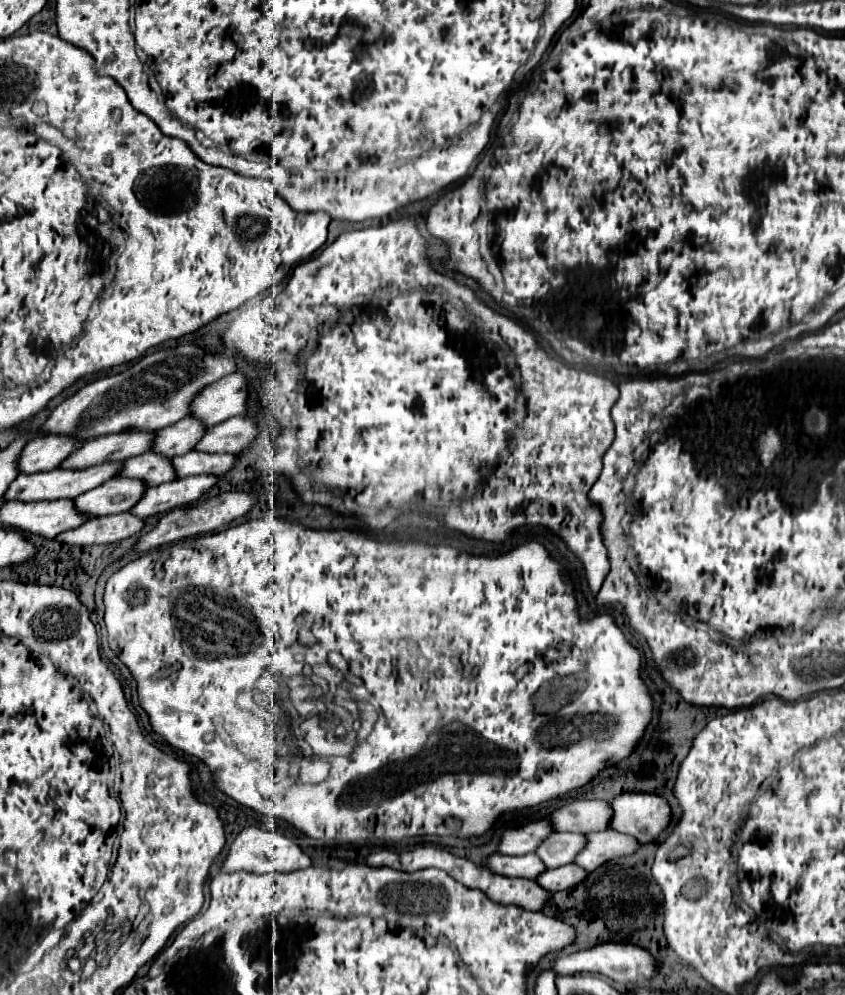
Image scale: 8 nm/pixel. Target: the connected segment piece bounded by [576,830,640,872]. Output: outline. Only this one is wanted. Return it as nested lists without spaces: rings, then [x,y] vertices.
[[[604,830],[604,832],[592,832],[586,836],[588,844],[586,848],[578,854],[576,864],[586,868],[586,870],[596,870],[604,862],[610,862],[612,858],[624,858],[632,856],[638,850],[638,842],[628,836],[620,834],[616,830]]]

